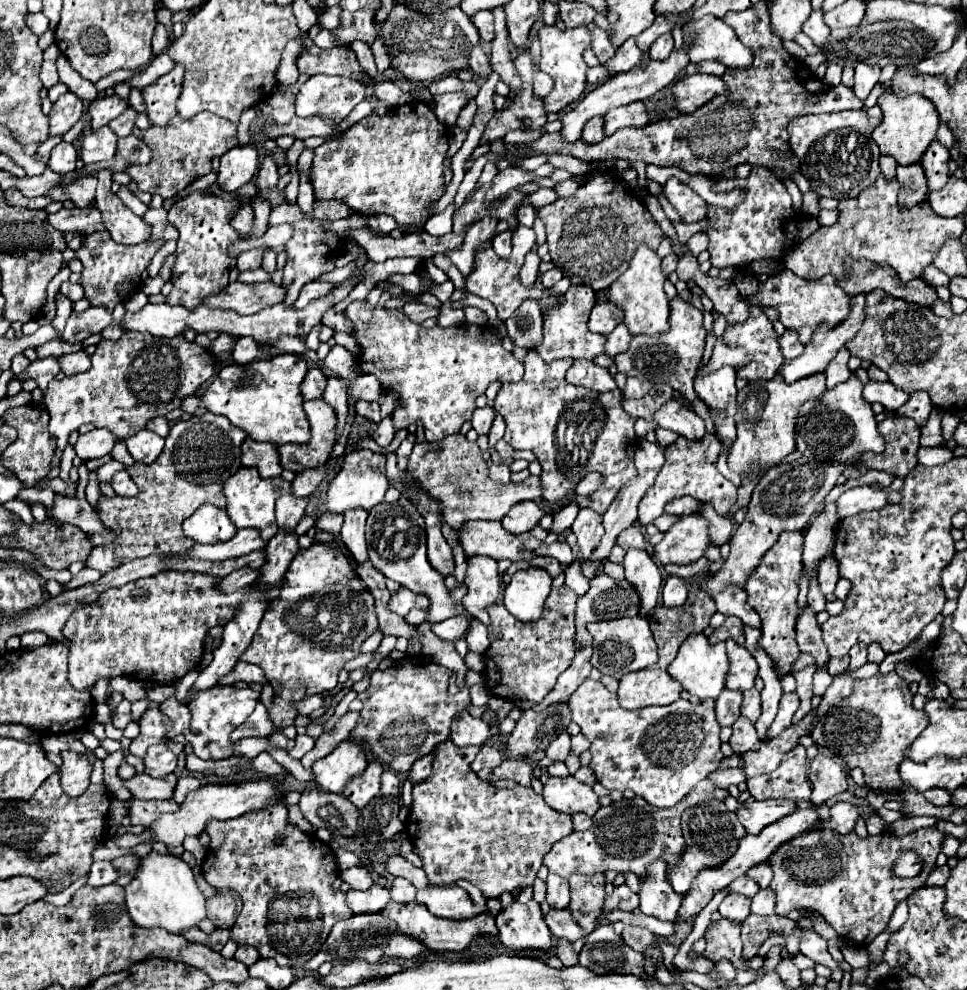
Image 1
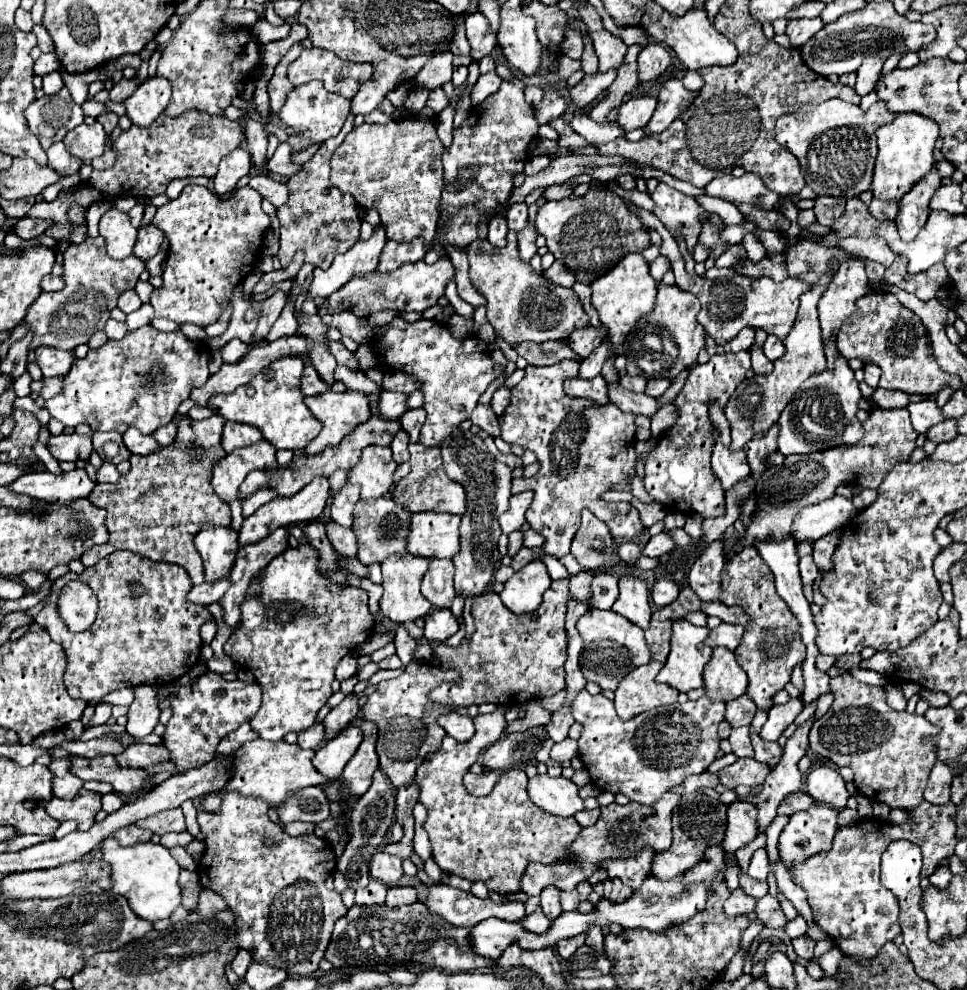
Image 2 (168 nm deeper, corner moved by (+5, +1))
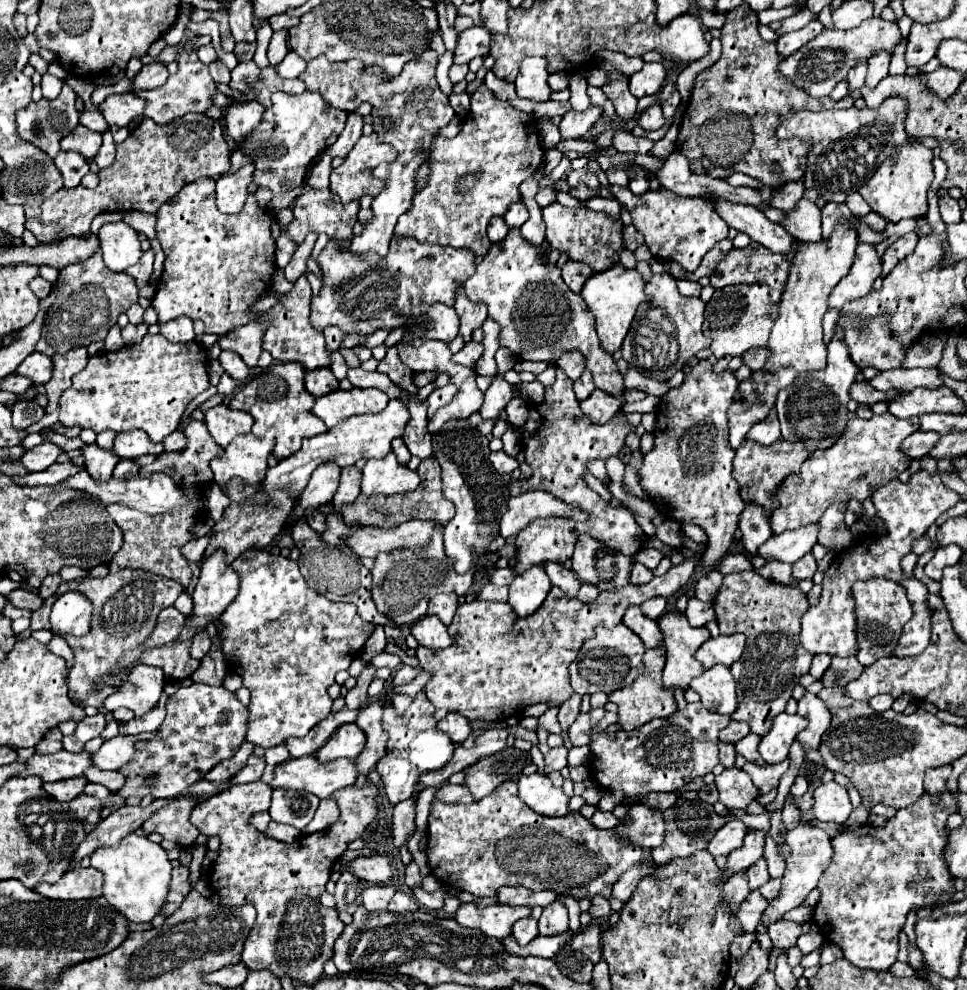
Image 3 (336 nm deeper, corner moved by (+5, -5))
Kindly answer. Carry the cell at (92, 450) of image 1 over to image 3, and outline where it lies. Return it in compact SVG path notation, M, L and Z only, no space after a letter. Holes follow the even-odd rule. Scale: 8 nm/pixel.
M44 441L28 451L24 451L24 455L20 457L20 463L28 469L28 471L44 471L48 469L52 463L56 463L58 455L62 453L60 447L56 447L50 441Z

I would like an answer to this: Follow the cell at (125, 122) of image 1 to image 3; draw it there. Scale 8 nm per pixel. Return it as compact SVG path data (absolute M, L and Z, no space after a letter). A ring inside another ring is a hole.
M84 109L84 111L80 113L80 123L86 125L88 129L98 131L98 133L102 133L102 131L106 129L106 121L104 121L104 117L100 115L100 111L96 111L96 109Z

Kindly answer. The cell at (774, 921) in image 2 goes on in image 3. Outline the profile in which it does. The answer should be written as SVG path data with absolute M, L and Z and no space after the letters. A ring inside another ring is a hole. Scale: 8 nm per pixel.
M778 921L768 927L768 935L776 949L790 949L796 945L798 937L802 935L802 925L792 921Z

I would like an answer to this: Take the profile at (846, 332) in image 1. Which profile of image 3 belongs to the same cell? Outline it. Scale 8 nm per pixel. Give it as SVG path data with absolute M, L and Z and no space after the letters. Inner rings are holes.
M860 241L856 247L854 265L850 273L838 283L838 287L834 287L828 305L834 309L842 309L846 301L868 295L876 277L880 277L880 255L876 253L874 245Z

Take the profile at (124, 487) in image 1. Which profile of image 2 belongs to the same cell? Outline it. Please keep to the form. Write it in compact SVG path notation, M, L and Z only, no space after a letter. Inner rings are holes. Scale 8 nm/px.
M104 461L104 465L98 469L98 481L104 481L104 483L116 484L118 483L121 475L116 469L115 465Z

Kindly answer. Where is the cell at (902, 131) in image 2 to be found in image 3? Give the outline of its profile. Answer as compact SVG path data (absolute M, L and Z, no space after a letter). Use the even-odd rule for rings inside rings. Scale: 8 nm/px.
M904 143L898 149L896 161L894 163L886 161L876 171L876 175L858 191L864 197L864 201L872 207L872 211L890 223L898 223L904 217L926 217L926 213L928 213L928 189L930 189L932 179L934 179L932 157L934 157L932 149L928 149L928 147Z

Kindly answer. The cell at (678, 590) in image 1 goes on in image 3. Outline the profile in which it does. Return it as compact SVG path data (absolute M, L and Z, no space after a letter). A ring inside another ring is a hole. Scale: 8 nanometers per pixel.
M652 597L652 599L648 599L646 603L642 603L640 609L642 609L642 613L644 613L646 617L658 621L658 619L662 617L664 609L666 609L666 603L668 603L668 601L666 601L664 597Z

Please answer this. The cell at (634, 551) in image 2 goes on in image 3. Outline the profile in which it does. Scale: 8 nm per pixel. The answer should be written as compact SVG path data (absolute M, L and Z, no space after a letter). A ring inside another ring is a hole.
M634 563L632 575L630 575L630 583L632 583L632 585L644 585L644 583L648 583L648 581L652 581L652 579L654 579L654 575L652 575L650 569L642 567L640 563Z

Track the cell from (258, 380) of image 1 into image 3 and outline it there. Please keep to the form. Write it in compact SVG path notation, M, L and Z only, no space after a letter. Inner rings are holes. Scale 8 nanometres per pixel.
M300 363L272 365L270 379L268 373L260 373L258 377L242 385L242 389L230 401L230 407L242 409L254 417L252 433L256 437L262 437L268 429L276 427L276 459L286 459L294 455L300 449L304 437L314 437L328 431L324 421L312 415L312 403L316 399L304 389L304 375L306 371L304 367L300 367Z

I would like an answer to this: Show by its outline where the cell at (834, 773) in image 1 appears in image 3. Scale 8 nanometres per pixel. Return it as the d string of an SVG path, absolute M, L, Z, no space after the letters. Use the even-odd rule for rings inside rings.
M836 781L830 783L820 783L814 789L814 817L818 821L834 821L838 825L844 825L852 805L846 787L838 785Z

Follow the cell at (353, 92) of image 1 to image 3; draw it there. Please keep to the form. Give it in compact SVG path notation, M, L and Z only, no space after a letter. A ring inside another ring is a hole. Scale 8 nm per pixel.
M304 91L302 95L288 95L288 93L274 93L272 105L264 111L260 127L252 131L250 139L238 143L244 155L250 155L256 165L256 185L268 187L274 193L286 193L298 185L302 185L308 169L312 167L314 159L322 155L326 149L326 139L332 133L344 129L348 113L334 109L328 105L320 93Z

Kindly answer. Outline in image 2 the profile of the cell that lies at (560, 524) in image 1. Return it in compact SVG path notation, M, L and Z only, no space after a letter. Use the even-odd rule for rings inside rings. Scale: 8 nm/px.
M528 529L524 533L524 547L542 547L546 541L546 537L534 529Z

